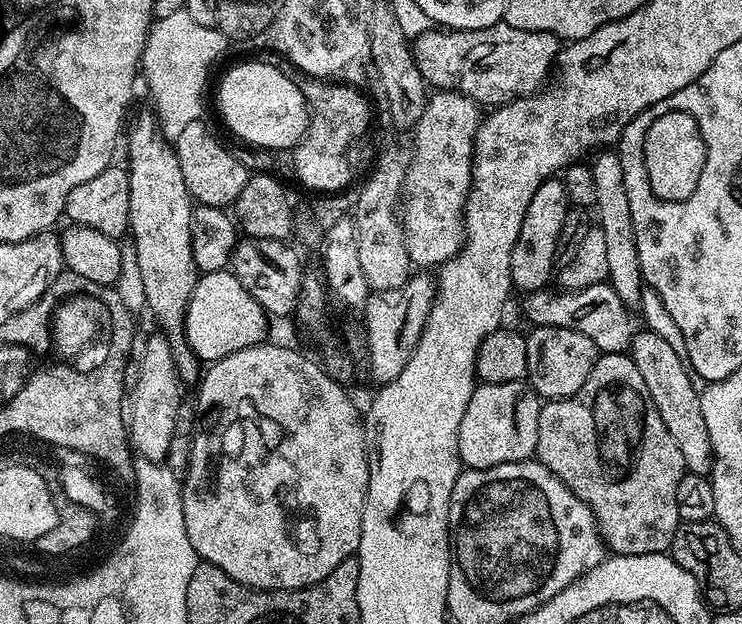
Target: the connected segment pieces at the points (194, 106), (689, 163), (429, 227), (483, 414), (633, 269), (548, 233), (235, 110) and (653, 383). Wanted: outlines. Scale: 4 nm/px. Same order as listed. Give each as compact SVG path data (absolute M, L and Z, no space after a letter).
M186 10L153 23L144 47L142 80L148 83L148 92L152 95L151 107L165 140L174 142L185 126L205 115L204 91L208 88L208 71L216 55L226 51L228 44L229 37L223 36L216 27L198 26Z
M668 111L654 120L644 143L647 177L659 200L684 201L697 189L705 165L705 142L697 120L684 111Z
M436 90L429 95L422 118L415 121L416 149L404 174L402 223L408 257L417 269L435 269L464 246L464 204L472 188L474 145L481 119L481 105L469 96Z
M519 380L518 382L498 382L497 384L477 383L476 389L470 394L470 402L466 402L466 414L462 414L462 426L458 426L458 454L460 455L461 465L465 469L493 468L494 466L517 464L523 460L533 459L536 455L536 447L538 446L538 414L540 413L541 403L541 397L537 396L531 384L524 380Z
M604 150L595 157L596 161L591 161L590 167L594 174L594 194L596 203L594 205L594 216L598 219L598 226L606 241L606 270L608 271L607 283L612 285L612 289L622 298L622 302L629 310L636 310L641 307L642 293L646 287L643 279L644 275L638 262L638 246L634 238L634 218L630 218L630 202L626 198L626 185L622 182L622 162L616 157L615 151Z
M563 179L544 180L534 190L534 198L526 206L526 218L522 218L522 230L518 230L518 242L514 242L514 254L510 254L510 278L517 293L538 292L549 287L548 279L551 276L553 279L557 267L558 234L562 234L562 222L566 222L569 207Z
M263 59L248 60L234 65L220 80L220 116L225 126L253 149L295 149L308 129L308 104L299 83L288 74Z
M651 330L643 331L637 331L632 338L630 355L634 366L638 366L638 374L642 374L642 382L646 382L646 390L650 390L658 414L662 414L662 422L666 422L666 430L670 430L670 438L674 438L682 454L685 469L699 476L711 477L710 434L706 431L706 418L702 418L700 392L688 377L690 369L685 360L678 358L678 353L668 345L666 338L658 338L658 334Z

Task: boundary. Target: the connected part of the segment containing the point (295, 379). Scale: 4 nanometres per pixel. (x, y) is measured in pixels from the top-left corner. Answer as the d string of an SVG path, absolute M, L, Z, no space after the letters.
M265 342L250 346L246 350L238 350L221 360L211 361L198 381L200 393L197 394L195 403L197 405L200 403L206 411L216 415L212 425L206 428L203 435L207 440L212 440L212 448L216 450L212 460L214 464L218 464L218 470L222 468L222 474L220 474L220 480L216 476L214 480L210 480L210 482L220 482L214 494L208 494L208 496L200 494L198 498L194 494L184 494L182 510L186 522L186 534L190 538L190 546L194 546L197 557L203 563L218 566L223 572L230 574L234 582L245 584L248 588L259 588L262 592L314 586L322 582L322 578L329 576L338 566L338 562L346 562L346 558L356 556L360 550L362 514L370 482L368 449L364 447L362 412L361 409L356 409L355 402L348 397L349 389L327 376L323 367L313 357L312 360L292 348L283 348L280 344Z

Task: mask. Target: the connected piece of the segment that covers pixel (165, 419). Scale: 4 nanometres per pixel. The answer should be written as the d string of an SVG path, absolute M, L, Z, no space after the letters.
M163 334L155 335L148 336L146 351L139 361L138 374L131 381L126 396L126 427L133 449L143 459L164 462L168 459L170 438L174 438L174 426L182 403L182 381L174 366L170 342Z

